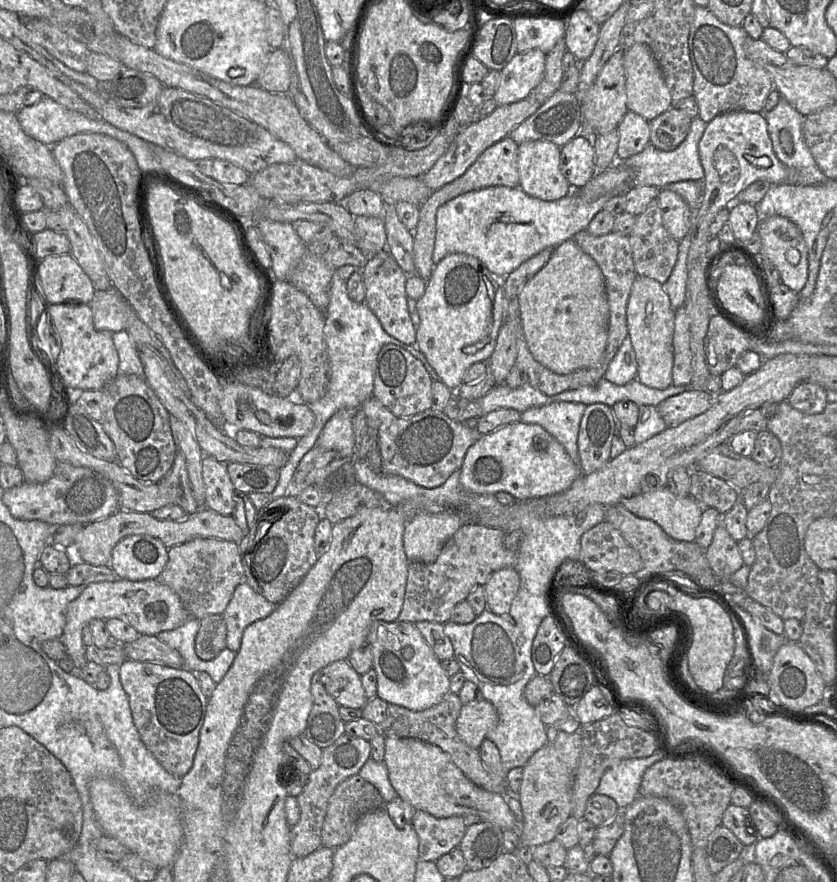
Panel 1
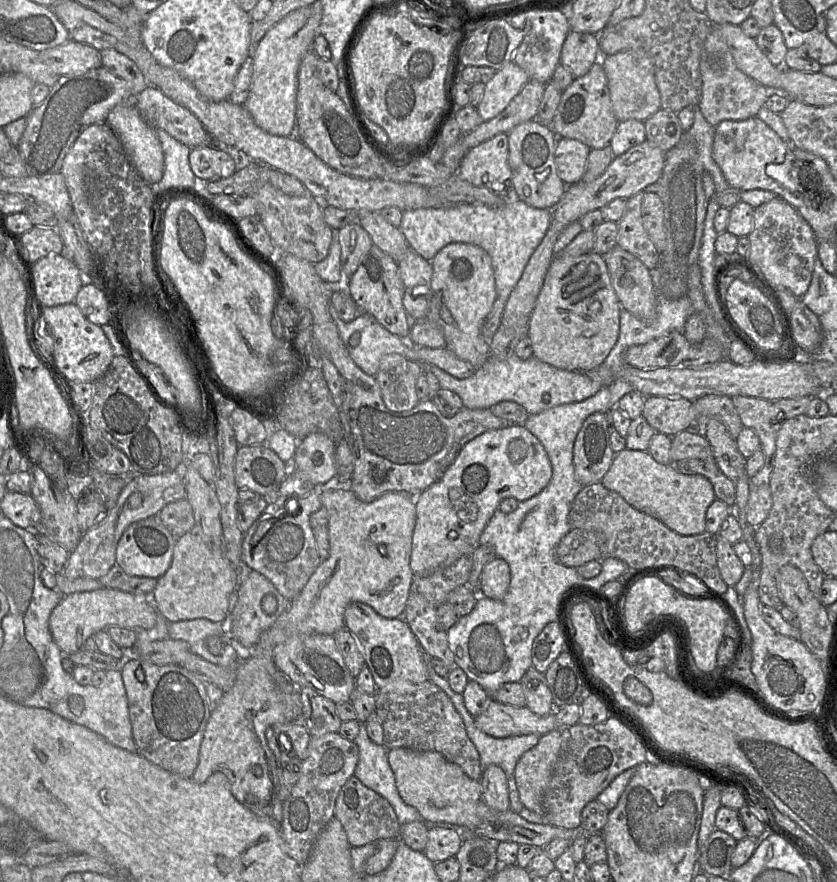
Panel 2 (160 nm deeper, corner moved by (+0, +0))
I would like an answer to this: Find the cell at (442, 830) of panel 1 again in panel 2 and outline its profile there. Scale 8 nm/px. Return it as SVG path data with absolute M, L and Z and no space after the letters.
M435 825L429 830L427 845L423 853L436 864L455 857L462 842L463 837L459 829Z

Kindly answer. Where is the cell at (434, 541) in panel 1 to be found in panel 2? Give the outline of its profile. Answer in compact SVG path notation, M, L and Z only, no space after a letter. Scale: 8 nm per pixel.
M509 426L499 430L487 431L471 441L469 441L459 452L453 464L446 470L440 480L432 484L415 497L416 504L416 525L413 533L412 554L410 567L415 578L421 578L433 574L434 572L446 568L456 562L463 555L473 553L480 545L479 539L487 524L499 509L501 502L507 498L515 498L518 501L526 501L539 494L547 487L552 478L552 466L549 457L541 442L524 426Z

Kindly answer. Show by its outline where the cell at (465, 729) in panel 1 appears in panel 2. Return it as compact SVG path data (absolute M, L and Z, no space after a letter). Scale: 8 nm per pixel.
M492 698L487 708L479 716L475 717L475 724L479 730L495 738L529 734L543 736L558 728L554 713L538 715L526 706L516 707L509 704L503 704Z

